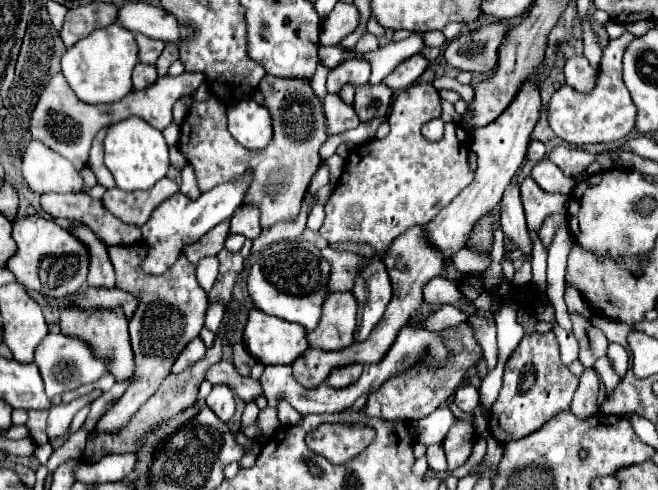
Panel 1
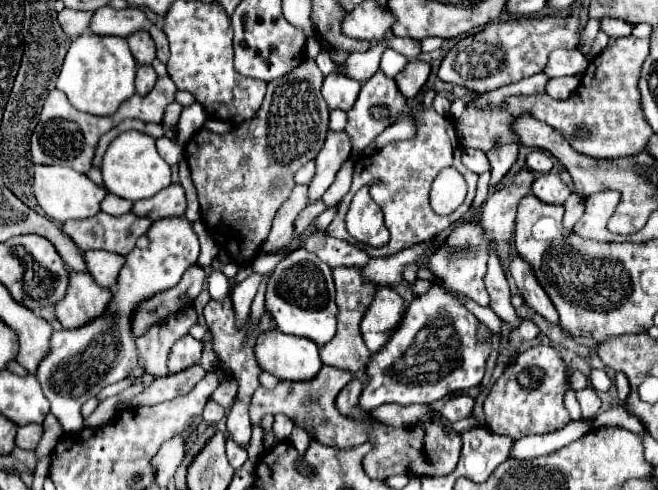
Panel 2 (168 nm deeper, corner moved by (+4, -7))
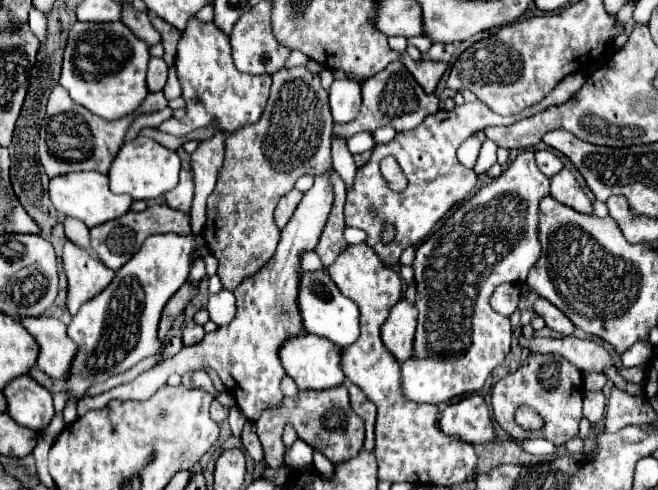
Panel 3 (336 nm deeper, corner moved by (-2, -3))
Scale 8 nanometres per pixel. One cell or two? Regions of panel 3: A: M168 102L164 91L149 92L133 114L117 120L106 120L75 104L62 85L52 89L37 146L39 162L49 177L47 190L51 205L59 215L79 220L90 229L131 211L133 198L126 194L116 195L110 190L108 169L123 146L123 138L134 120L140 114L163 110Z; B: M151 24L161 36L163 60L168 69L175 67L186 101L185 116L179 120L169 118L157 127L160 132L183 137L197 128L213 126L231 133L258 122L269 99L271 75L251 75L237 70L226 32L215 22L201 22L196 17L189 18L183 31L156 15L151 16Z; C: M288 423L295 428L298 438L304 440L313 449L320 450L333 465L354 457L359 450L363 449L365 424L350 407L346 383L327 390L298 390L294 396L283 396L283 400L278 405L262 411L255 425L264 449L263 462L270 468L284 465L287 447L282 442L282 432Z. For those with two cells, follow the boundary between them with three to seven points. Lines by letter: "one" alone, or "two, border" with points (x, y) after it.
A: two, border (106, 175), (94, 170), (80, 170), (68, 171), (49, 178)
B: two, border (182, 31), (176, 44), (175, 66)
C: one

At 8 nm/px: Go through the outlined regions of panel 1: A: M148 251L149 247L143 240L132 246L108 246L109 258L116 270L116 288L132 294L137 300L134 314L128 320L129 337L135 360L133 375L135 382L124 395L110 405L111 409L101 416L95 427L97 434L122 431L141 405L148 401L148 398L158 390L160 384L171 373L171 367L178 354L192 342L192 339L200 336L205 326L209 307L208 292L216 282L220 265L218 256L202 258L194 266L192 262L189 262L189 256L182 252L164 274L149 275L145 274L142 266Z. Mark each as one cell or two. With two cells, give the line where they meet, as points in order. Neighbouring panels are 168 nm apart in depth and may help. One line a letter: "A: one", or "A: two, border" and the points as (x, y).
A: two, border (195, 266), (194, 271), (197, 282), (207, 292)

